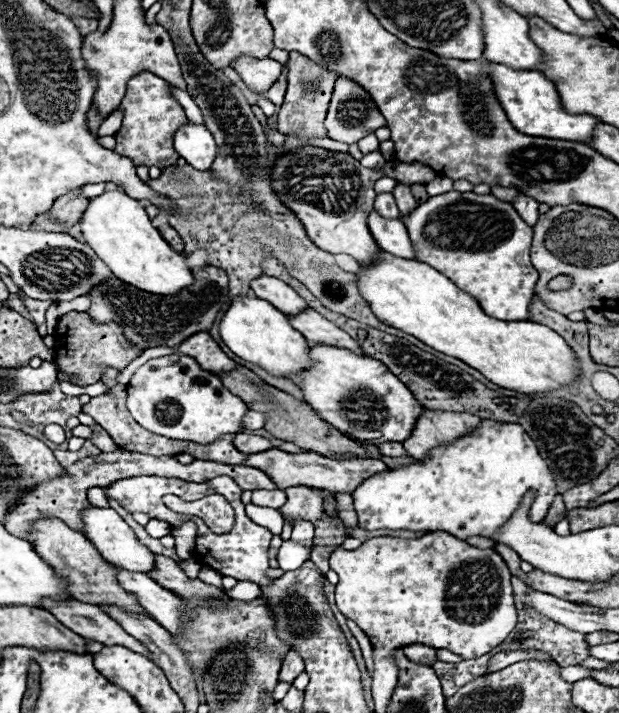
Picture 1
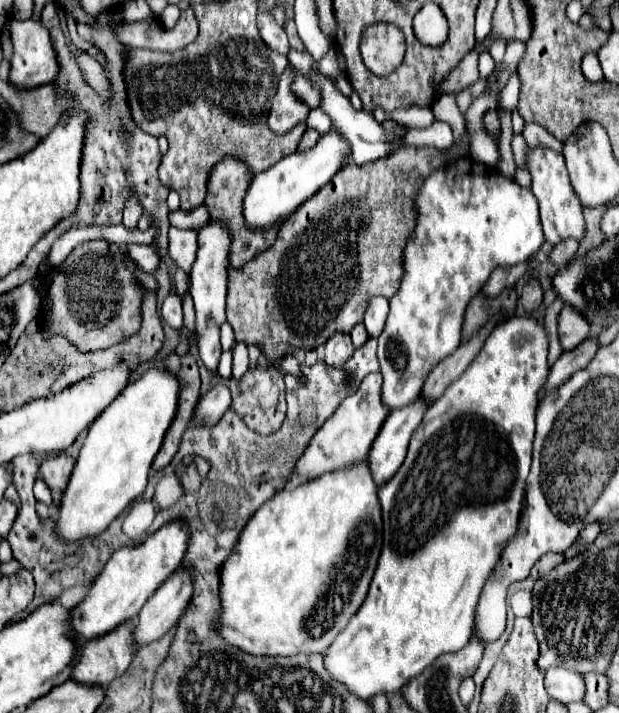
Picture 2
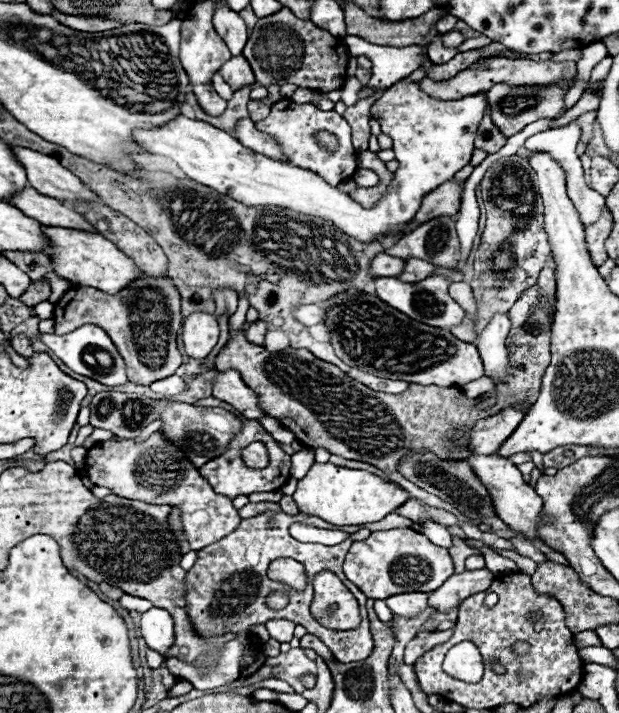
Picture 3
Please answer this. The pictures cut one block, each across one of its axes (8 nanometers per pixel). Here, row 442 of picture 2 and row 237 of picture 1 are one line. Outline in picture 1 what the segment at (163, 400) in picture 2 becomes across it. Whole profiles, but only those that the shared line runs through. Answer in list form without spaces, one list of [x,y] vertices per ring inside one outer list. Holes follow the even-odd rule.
[[[114,190],[90,198],[80,228],[86,244],[100,256],[100,260],[104,260],[104,264],[108,264],[112,274],[126,284],[152,294],[176,294],[194,282],[192,272],[184,266],[184,256],[168,246],[152,226],[144,206],[126,192]]]

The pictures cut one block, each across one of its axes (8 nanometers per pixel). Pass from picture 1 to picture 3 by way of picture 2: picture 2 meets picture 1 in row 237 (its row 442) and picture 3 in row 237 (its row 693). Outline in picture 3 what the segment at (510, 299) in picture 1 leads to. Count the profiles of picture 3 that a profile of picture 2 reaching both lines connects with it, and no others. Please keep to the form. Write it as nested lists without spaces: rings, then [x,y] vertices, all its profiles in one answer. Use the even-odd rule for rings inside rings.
[[[408,80],[390,86],[382,98],[374,102],[372,114],[380,116],[382,134],[388,134],[394,140],[392,150],[400,166],[394,172],[386,194],[372,208],[354,202],[316,172],[252,152],[228,132],[202,120],[178,116],[160,128],[136,130],[134,136],[146,152],[172,158],[188,178],[214,188],[220,194],[230,194],[234,200],[248,206],[280,206],[330,220],[338,230],[366,244],[400,232],[400,228],[416,216],[418,204],[426,192],[432,192],[432,188],[450,180],[470,162],[476,128],[484,116],[486,104],[486,98],[480,94],[464,96],[460,100],[436,100],[424,94],[418,88],[418,82]]]

